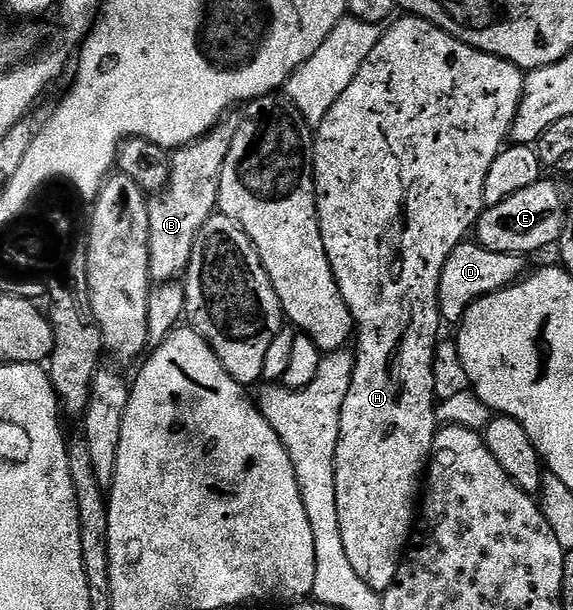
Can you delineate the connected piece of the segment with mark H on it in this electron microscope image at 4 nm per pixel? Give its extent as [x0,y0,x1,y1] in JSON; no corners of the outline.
[315,16,524,591]

